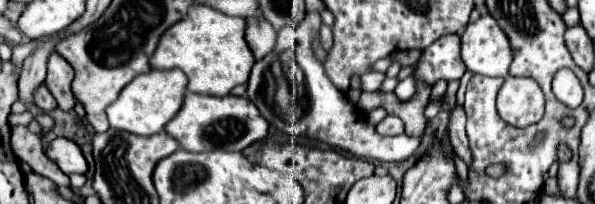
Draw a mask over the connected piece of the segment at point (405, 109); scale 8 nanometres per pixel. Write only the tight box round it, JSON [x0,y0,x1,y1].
[383,80,431,135]

